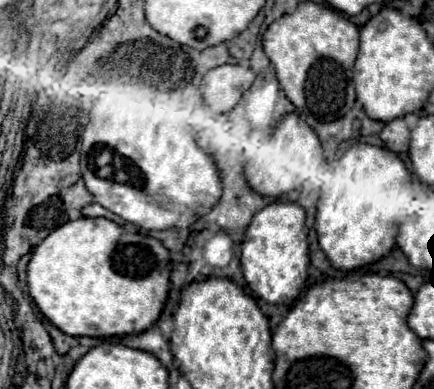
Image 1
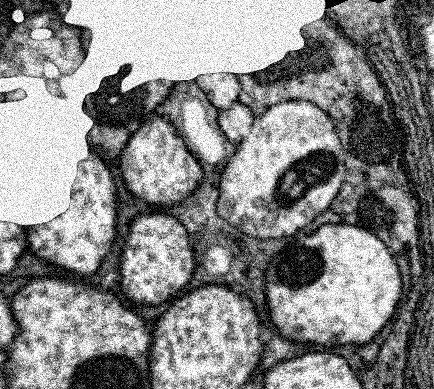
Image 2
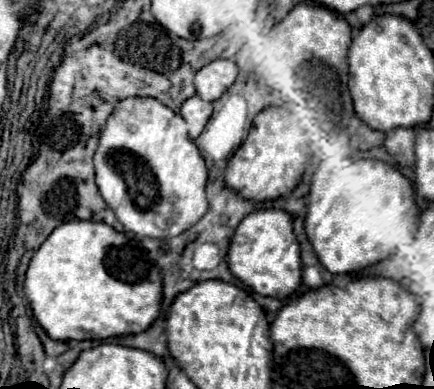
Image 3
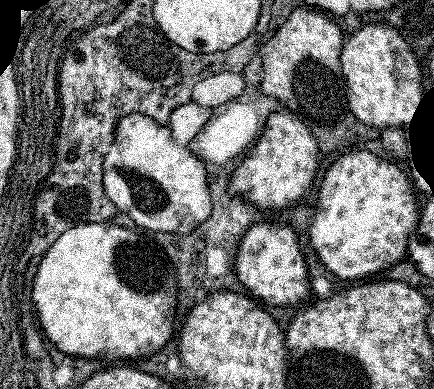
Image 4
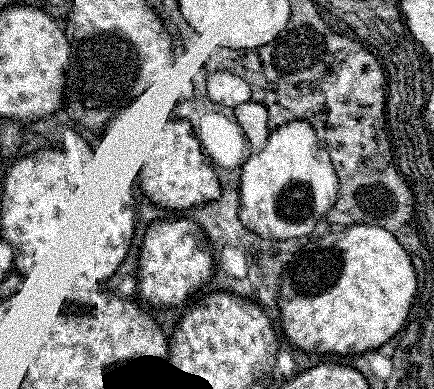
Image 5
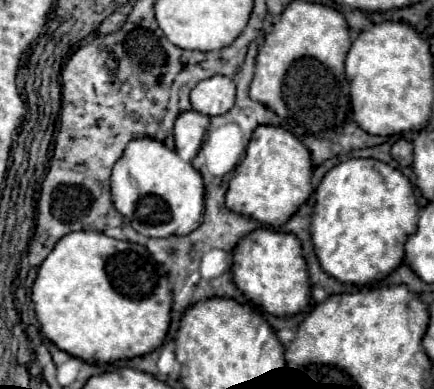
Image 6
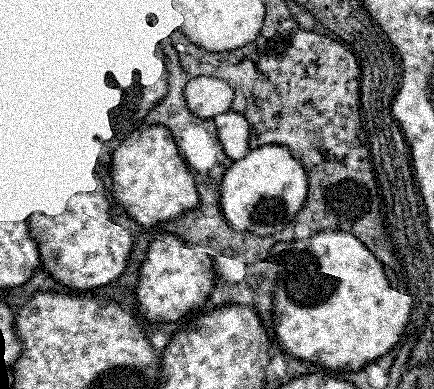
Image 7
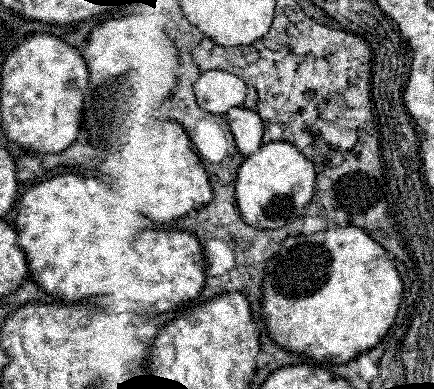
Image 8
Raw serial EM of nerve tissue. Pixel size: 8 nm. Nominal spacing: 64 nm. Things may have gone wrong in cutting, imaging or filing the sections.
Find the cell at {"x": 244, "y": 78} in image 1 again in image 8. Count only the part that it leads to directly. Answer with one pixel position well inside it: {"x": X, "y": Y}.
{"x": 218, "y": 91}

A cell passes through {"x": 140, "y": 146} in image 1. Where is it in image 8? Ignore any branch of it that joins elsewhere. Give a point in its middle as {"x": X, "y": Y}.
{"x": 273, "y": 187}

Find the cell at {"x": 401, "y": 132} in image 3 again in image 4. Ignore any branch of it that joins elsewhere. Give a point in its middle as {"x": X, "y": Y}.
{"x": 392, "y": 140}

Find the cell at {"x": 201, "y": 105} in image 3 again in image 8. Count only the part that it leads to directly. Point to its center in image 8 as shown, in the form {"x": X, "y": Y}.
{"x": 247, "y": 126}

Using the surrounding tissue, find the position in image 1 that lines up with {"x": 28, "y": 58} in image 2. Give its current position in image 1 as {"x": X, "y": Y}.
{"x": 406, "y": 59}

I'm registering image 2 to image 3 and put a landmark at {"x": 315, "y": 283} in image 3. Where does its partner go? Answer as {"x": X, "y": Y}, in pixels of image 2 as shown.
{"x": 106, "y": 289}

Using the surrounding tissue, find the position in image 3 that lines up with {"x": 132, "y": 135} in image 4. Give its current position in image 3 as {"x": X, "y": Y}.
{"x": 140, "y": 126}

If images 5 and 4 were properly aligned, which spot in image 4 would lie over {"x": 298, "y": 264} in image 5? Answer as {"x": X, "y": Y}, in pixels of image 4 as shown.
{"x": 158, "y": 259}

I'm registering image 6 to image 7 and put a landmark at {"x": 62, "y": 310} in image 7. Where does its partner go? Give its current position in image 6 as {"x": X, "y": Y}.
{"x": 382, "y": 308}

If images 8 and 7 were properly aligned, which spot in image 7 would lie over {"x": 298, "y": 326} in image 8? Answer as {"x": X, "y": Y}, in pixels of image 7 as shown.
{"x": 308, "y": 338}

